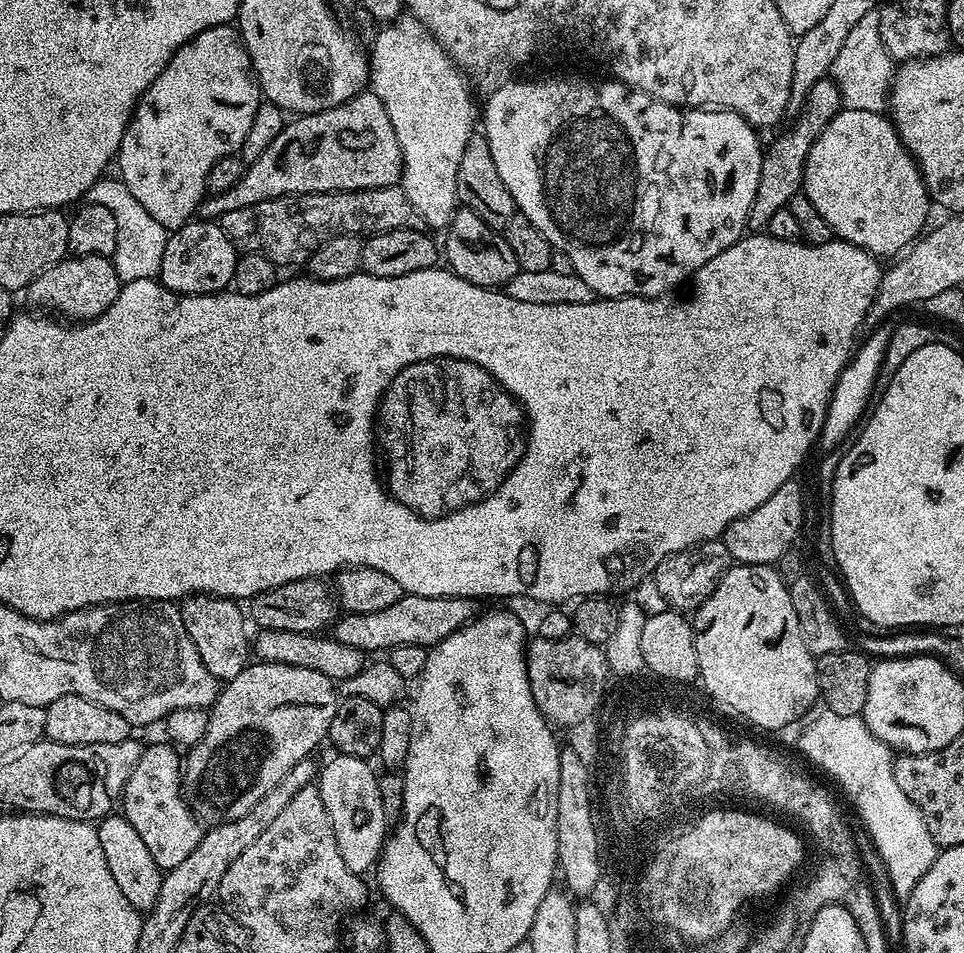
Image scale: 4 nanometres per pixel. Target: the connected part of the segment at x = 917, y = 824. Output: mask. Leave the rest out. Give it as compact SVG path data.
M821 711L821 716L813 724L804 728L800 736L800 752L809 765L817 764L824 772L829 772L840 783L840 788L852 799L858 815L864 819L864 828L888 871L888 880L900 898L906 898L918 886L922 874L930 870L936 860L938 845L926 830L926 822L902 794L898 782L894 782L892 762L893 749L885 744L864 725L860 716L843 716Z

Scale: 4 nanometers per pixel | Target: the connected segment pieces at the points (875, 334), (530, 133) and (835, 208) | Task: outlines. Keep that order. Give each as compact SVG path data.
M890 320L878 324L876 328L868 334L869 337L863 342L862 346L860 347L859 345L857 347L857 350L849 359L847 366L843 368L843 372L839 375L839 380L835 384L835 389L832 391L827 416L823 420L823 428L820 431L820 438L818 441L820 450L832 450L841 443L842 446L847 441L846 436L852 430L854 432L859 422L863 419L871 403L872 397L870 398L870 396L872 392L874 394L878 370L881 368L882 358L885 357L890 338L893 337L894 328L895 323Z
M611 78L604 80L512 80L492 92L484 108L482 135L488 139L490 158L498 166L498 175L506 182L510 198L514 198L519 215L530 218L547 238L553 249L570 257L576 275L590 286L597 297L620 300L623 296L659 298L671 293L680 283L691 281L698 269L706 266L714 254L722 254L748 228L750 206L758 190L758 174L762 170L762 143L757 129L747 124L736 112L709 110L708 108L678 108L637 92Z
M841 107L840 113L821 130L806 158L802 194L810 198L810 202L814 202L818 214L822 214L826 222L830 222L833 233L839 239L850 242L877 258L895 257L903 253L925 231L924 223L928 220L930 197L916 159L901 142L891 119L870 110Z

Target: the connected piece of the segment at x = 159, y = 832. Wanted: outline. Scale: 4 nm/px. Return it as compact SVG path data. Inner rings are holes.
M167 743L164 744L156 744L153 748L145 747L141 751L138 766L134 766L122 797L122 805L124 804L122 815L130 822L130 826L134 826L134 830L138 830L142 842L146 842L150 854L154 854L154 862L158 862L161 870L173 868L178 866L178 862L183 862L196 849L198 842L205 834L201 821L192 811L189 801L182 795L181 753L175 747L169 746Z

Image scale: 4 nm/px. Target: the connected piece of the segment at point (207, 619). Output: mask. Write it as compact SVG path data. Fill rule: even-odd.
M204 593L185 597L179 605L183 626L186 627L190 640L194 642L200 660L220 682L237 677L247 667L250 658L250 634L248 636L245 630L248 624L245 611L243 614L241 608L243 607L235 600Z

